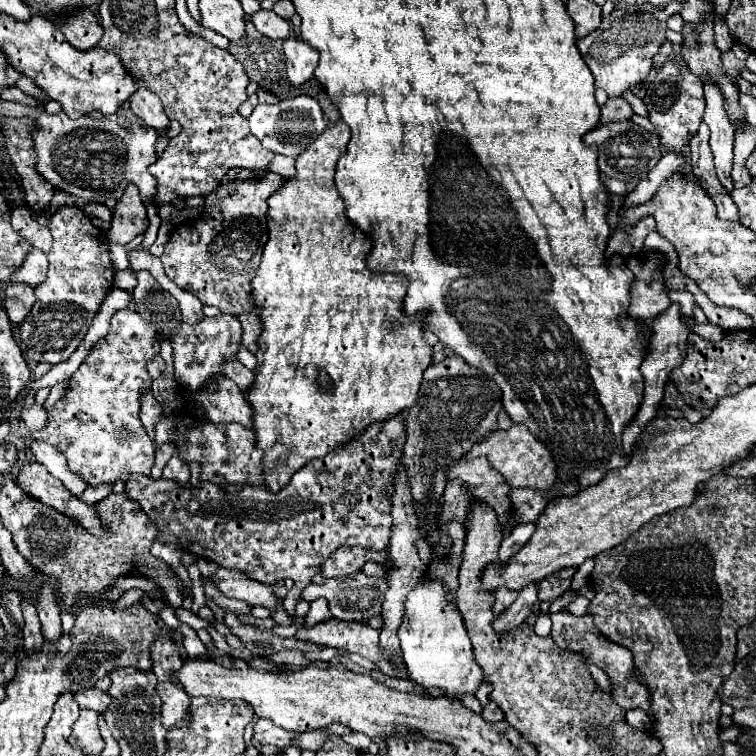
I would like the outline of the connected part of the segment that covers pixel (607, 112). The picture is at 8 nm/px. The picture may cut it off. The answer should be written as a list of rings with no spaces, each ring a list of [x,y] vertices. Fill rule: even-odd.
[[[608,99],[604,107],[600,107],[600,123],[610,123],[610,121],[624,121],[630,119],[632,109],[624,99]]]

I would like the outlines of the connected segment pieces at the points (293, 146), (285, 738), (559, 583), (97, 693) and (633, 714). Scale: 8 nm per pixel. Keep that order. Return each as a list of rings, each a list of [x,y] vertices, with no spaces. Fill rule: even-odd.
[[[308,95],[284,99],[278,101],[276,105],[260,103],[254,107],[254,113],[248,119],[250,119],[252,135],[258,137],[266,149],[290,157],[300,155],[300,151],[304,151],[304,147],[308,147],[308,143],[312,143],[312,139],[316,139],[316,135],[320,135],[326,129],[326,121],[322,117],[322,109],[318,101]]]
[[[260,721],[260,729],[262,729],[262,733],[258,735],[258,725],[254,727],[254,737],[260,739],[262,745],[270,743],[270,745],[276,745],[282,749],[282,747],[290,747],[296,739],[296,733],[286,733],[284,729],[274,727],[270,721]]]
[[[564,567],[564,569],[554,571],[552,575],[544,577],[544,579],[540,581],[538,599],[540,599],[540,601],[554,601],[556,597],[564,595],[564,593],[570,589],[574,571],[576,571],[574,567]]]
[[[94,687],[94,689],[88,689],[88,691],[84,689],[84,691],[74,693],[74,701],[80,705],[80,709],[92,709],[96,713],[104,713],[112,699],[110,699],[110,695],[106,695],[104,691]]]
[[[640,707],[626,711],[626,721],[628,721],[632,727],[640,729],[640,731],[650,731],[650,729],[652,729],[652,719],[650,719],[648,713],[646,713],[644,709],[640,709]]]

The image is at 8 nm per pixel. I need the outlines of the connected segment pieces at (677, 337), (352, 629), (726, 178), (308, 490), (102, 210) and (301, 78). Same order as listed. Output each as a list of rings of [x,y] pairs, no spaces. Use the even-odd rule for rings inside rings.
[[[676,303],[670,305],[664,313],[660,313],[652,321],[652,335],[650,335],[650,341],[648,341],[648,353],[646,353],[644,363],[640,365],[640,371],[644,375],[644,399],[642,399],[640,409],[638,409],[636,417],[632,419],[632,423],[628,423],[628,427],[622,431],[622,445],[624,445],[622,449],[624,449],[624,455],[632,453],[632,445],[636,443],[636,439],[642,433],[642,429],[646,427],[646,423],[658,415],[668,375],[686,357],[686,339],[688,339],[688,335],[690,335],[690,327],[686,327],[680,321],[680,305],[676,305]]]
[[[328,619],[312,629],[298,629],[298,639],[308,639],[318,645],[348,649],[350,653],[360,653],[362,657],[376,663],[376,667],[396,679],[408,679],[408,671],[404,667],[396,667],[396,661],[386,657],[380,649],[380,629],[372,629],[366,623],[340,623],[338,619]]]
[[[704,83],[706,91],[706,113],[704,121],[710,127],[710,149],[714,155],[714,165],[716,165],[716,175],[722,183],[722,187],[730,193],[732,191],[732,143],[734,143],[734,129],[724,113],[724,97],[720,95],[718,87],[714,83]]]
[[[396,415],[382,423],[370,423],[360,435],[352,437],[348,443],[336,447],[324,457],[308,461],[278,493],[254,485],[220,487],[214,483],[202,483],[200,489],[176,487],[176,483],[166,479],[132,475],[126,481],[126,495],[128,499],[136,501],[156,525],[160,543],[176,545],[182,551],[218,563],[220,567],[248,571],[252,579],[258,579],[266,585],[274,585],[276,581],[290,577],[294,581],[294,589],[288,591],[282,601],[284,609],[288,609],[290,615],[294,613],[302,589],[310,583],[314,575],[320,573],[320,565],[328,555],[332,555],[332,551],[336,551],[336,547],[352,545],[374,551],[382,551],[388,547],[392,533],[392,517],[388,515],[388,483],[392,483],[392,471],[402,457],[404,443],[404,417]]]
[[[101,203],[87,204],[84,207],[84,213],[90,218],[97,217],[103,221],[104,221],[104,219],[102,219],[102,217],[100,217],[100,215],[106,215],[106,213],[110,213],[110,217],[108,217],[108,221],[105,221],[108,223],[111,222],[112,215],[113,215],[113,213],[110,211],[110,209]]]
[[[288,37],[284,41],[284,55],[286,55],[286,73],[294,87],[306,83],[312,77],[320,57],[320,53],[314,47],[294,37]]]

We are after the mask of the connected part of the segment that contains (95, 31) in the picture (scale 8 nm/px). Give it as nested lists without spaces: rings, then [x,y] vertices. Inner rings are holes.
[[[76,11],[76,15],[68,15],[68,19],[60,17],[54,21],[54,25],[64,33],[68,43],[80,51],[88,51],[96,47],[102,39],[102,27],[94,13],[88,11]]]

